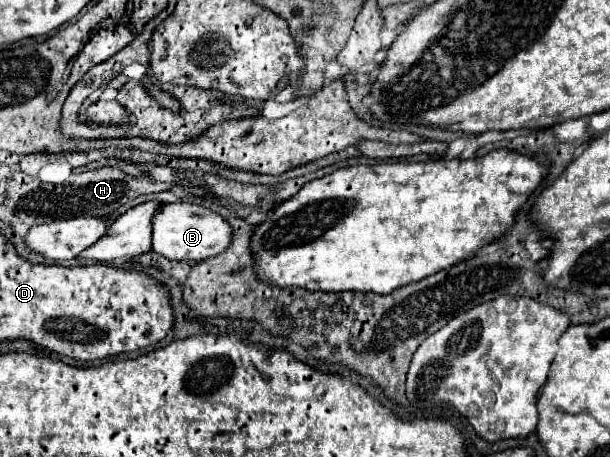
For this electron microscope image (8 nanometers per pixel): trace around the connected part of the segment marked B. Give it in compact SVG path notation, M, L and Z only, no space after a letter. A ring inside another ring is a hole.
M169 203L169 205L163 205L159 215L153 219L153 251L157 251L159 255L165 255L167 259L203 261L205 257L213 257L213 255L223 253L231 245L231 235L233 235L233 227L219 213L215 213L207 207L195 205L195 203Z

